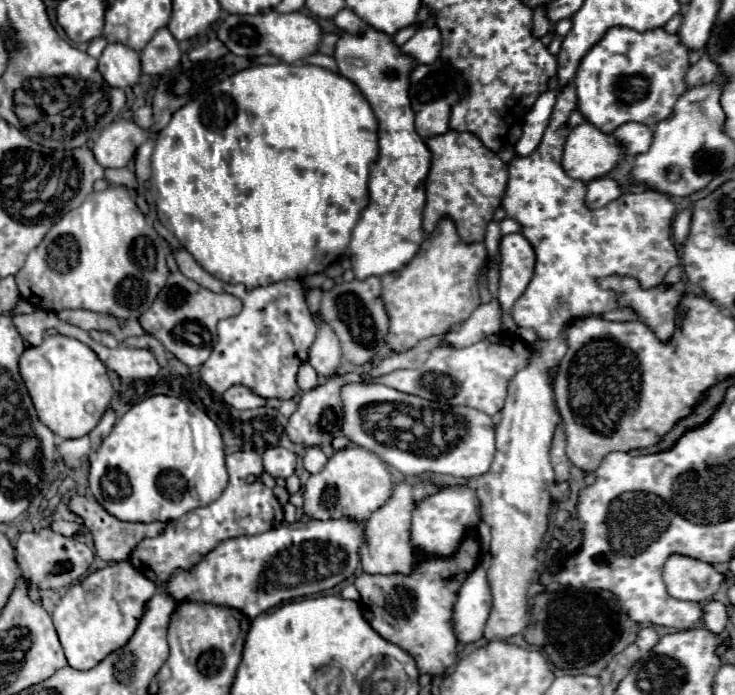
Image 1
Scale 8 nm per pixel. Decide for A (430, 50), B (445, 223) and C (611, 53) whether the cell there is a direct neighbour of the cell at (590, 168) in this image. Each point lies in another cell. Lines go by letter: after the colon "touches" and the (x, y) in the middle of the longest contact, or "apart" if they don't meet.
A: apart
B: apart
C: touches (597, 127)

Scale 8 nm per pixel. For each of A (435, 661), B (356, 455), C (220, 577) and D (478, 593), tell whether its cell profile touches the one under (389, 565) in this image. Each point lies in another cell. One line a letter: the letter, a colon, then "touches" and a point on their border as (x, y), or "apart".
A: touches (393, 572)
B: touches (377, 507)
C: touches (360, 546)
D: apart

